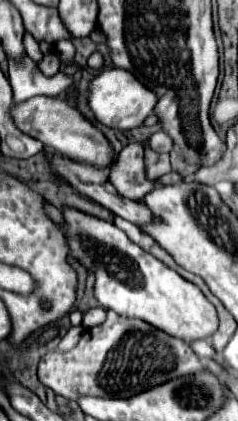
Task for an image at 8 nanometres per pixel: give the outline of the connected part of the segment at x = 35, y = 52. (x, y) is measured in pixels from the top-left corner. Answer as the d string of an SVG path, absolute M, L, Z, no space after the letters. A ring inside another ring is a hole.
M26 32L24 42L26 42L26 54L28 54L28 56L30 56L30 58L32 58L36 64L38 64L38 62L42 60L42 52L38 50L38 44L34 42L34 38L32 38L28 32Z

